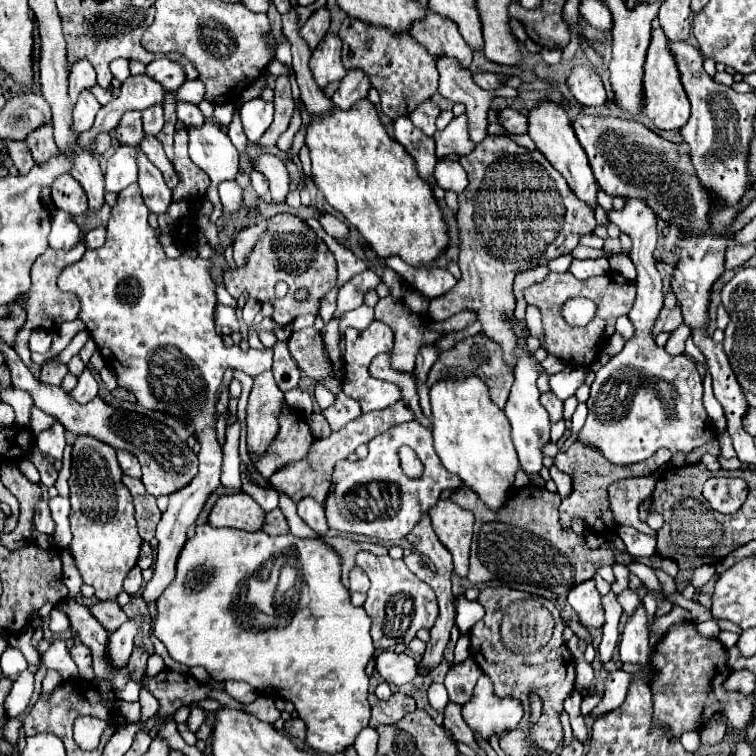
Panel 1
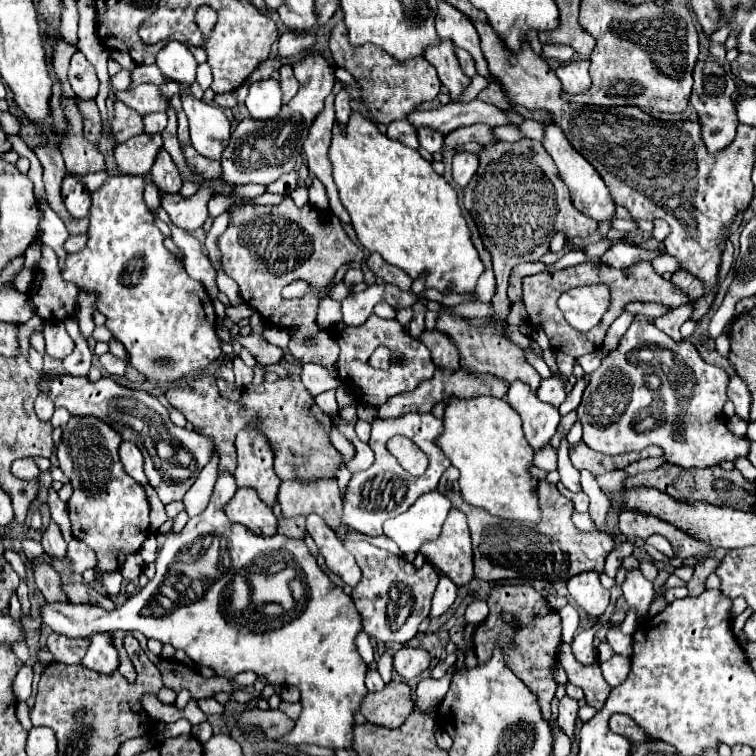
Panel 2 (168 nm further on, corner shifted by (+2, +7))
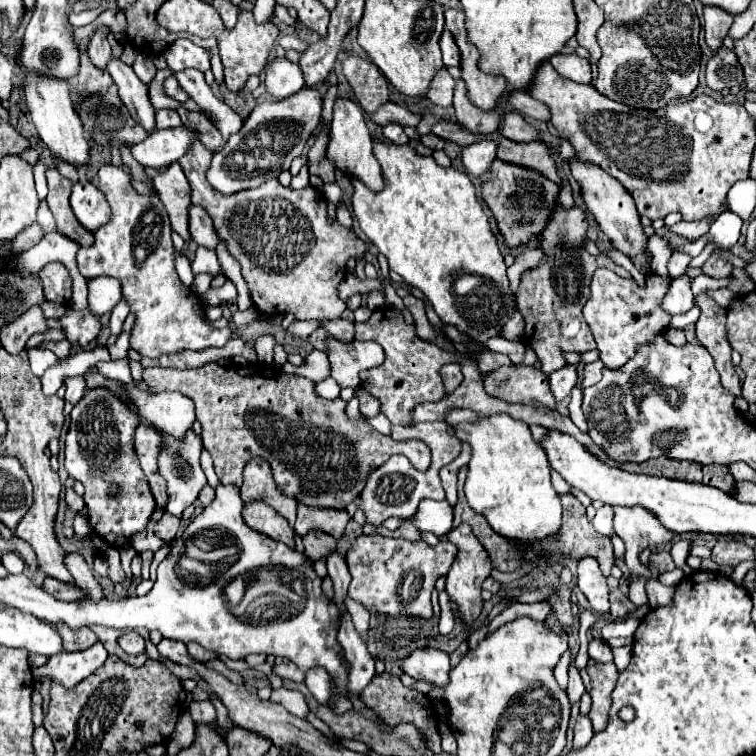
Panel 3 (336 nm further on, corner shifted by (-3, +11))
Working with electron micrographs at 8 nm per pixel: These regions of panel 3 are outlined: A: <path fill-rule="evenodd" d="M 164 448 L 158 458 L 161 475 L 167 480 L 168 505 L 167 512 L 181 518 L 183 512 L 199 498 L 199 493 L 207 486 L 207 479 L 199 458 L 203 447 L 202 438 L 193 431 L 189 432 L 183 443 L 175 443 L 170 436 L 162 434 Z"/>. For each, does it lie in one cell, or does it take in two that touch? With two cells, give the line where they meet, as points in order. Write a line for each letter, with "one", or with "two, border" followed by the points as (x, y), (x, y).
A: one

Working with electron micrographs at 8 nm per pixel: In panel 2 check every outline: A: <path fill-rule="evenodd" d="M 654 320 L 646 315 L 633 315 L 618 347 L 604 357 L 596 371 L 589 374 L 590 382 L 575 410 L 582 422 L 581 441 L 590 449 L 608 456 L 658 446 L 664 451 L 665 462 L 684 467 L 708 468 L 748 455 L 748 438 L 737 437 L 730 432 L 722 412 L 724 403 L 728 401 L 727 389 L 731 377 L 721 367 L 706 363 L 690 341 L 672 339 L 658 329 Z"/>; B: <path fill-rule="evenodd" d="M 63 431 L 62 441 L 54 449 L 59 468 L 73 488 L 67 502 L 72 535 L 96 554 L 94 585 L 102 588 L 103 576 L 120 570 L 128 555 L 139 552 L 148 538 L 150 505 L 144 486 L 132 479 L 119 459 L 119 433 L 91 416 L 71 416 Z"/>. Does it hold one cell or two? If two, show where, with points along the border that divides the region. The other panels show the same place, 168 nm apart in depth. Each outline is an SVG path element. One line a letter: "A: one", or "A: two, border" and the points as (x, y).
A: one
B: one

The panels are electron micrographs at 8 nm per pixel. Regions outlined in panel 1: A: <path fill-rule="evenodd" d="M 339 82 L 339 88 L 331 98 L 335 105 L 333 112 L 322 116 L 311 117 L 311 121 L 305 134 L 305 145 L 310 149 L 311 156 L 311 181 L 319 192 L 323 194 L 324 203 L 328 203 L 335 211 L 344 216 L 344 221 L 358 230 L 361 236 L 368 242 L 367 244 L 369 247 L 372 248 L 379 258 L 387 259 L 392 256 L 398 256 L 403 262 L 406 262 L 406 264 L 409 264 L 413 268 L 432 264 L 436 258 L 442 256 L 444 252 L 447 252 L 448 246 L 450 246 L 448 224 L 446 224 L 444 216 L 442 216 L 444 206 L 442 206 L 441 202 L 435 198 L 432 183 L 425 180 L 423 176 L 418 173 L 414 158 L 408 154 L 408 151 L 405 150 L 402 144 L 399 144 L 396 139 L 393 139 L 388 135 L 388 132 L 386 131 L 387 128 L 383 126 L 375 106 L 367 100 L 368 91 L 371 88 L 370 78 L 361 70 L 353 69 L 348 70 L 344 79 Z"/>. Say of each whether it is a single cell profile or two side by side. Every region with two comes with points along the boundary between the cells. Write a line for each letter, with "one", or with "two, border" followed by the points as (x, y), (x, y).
A: two, border (366, 99), (358, 100), (348, 109), (335, 107)

